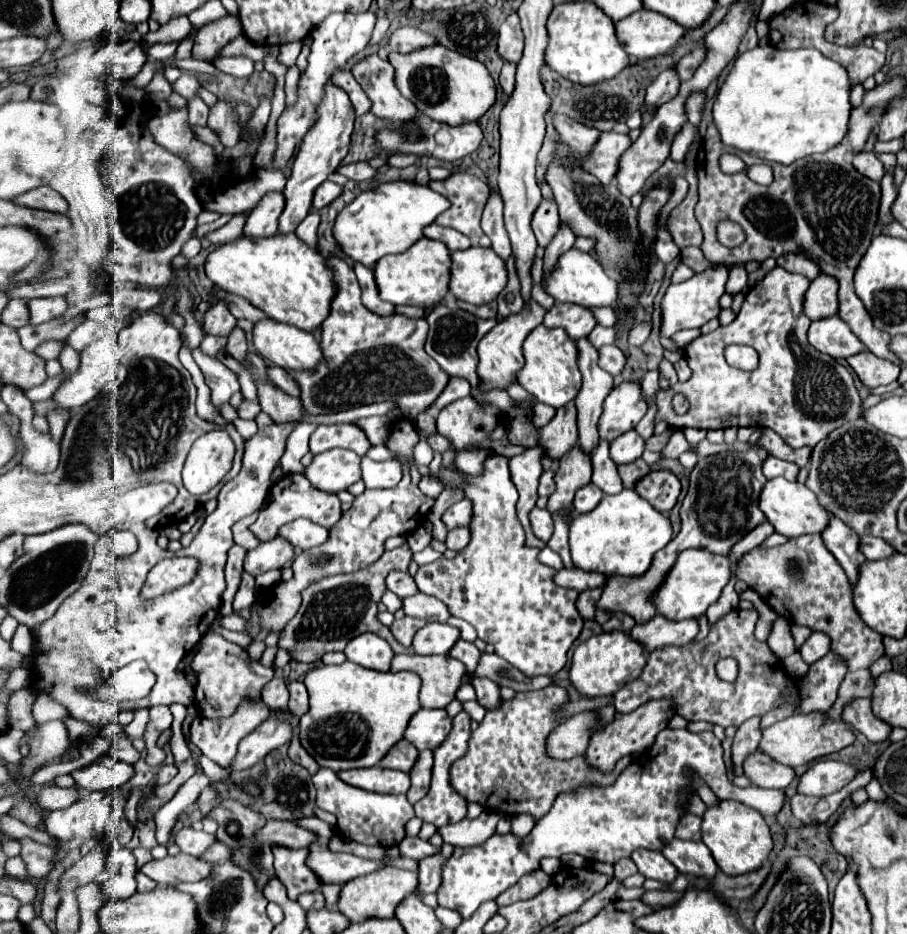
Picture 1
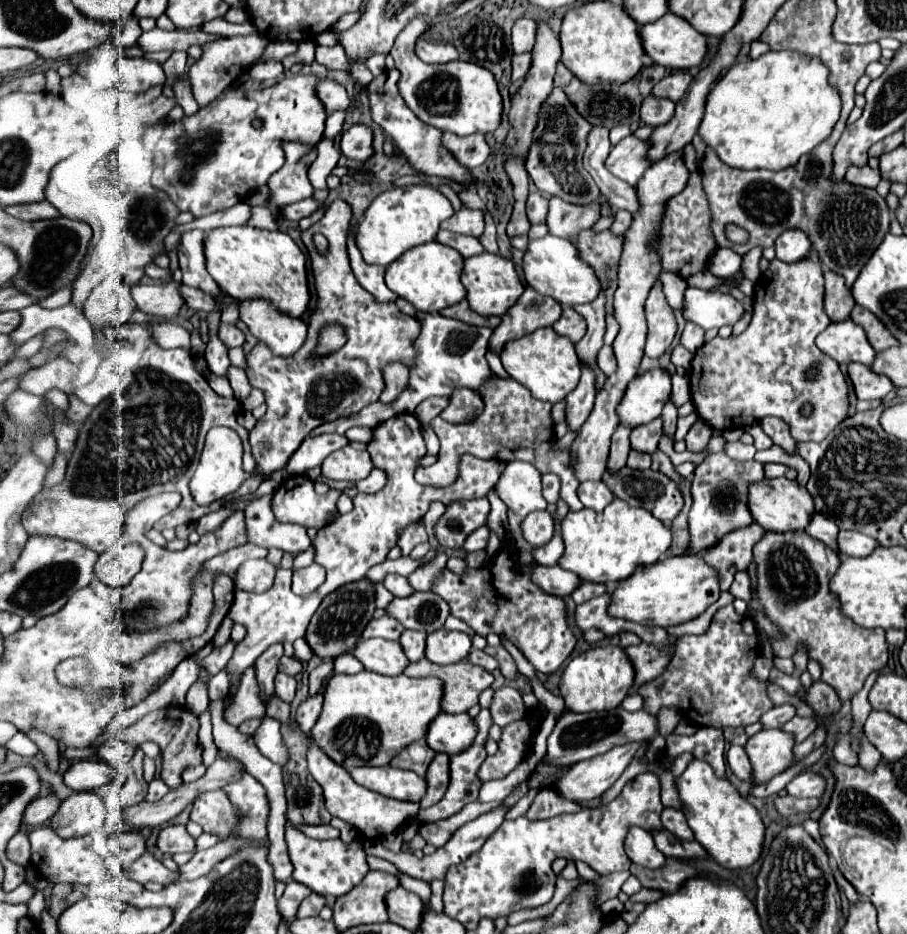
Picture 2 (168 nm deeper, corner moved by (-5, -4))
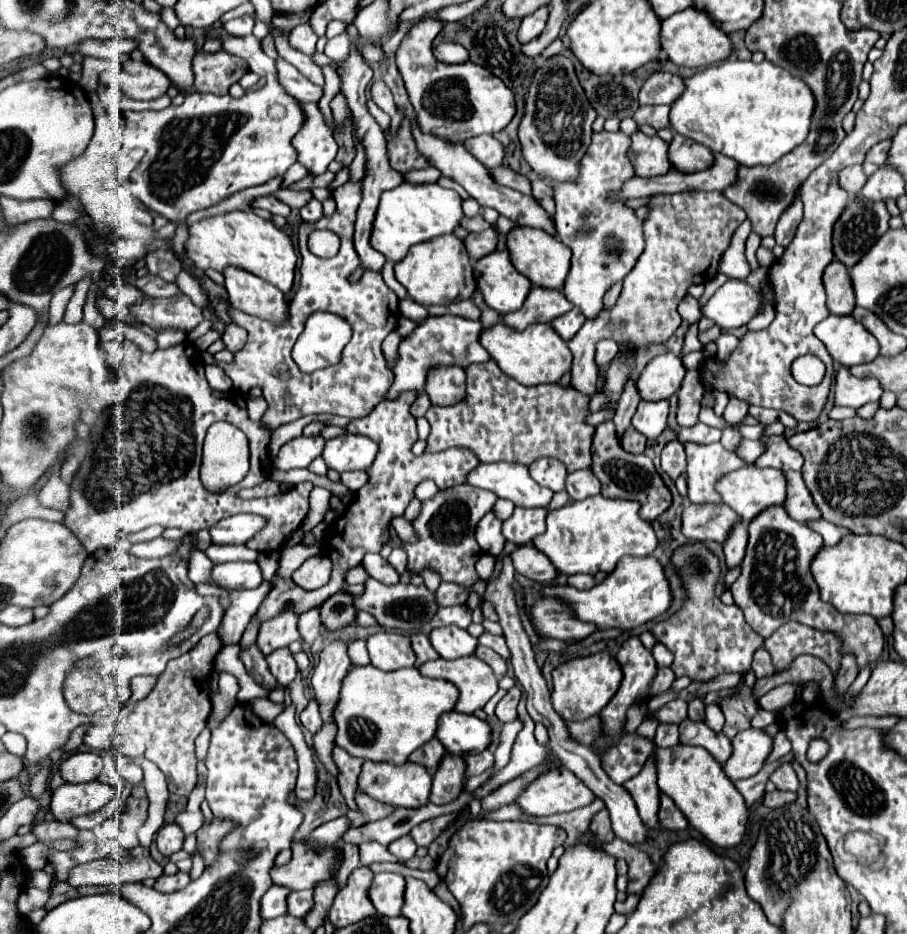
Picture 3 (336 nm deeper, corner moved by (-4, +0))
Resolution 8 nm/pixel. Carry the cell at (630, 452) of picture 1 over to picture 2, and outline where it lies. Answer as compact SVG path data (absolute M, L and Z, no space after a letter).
M655 419L647 425L641 425L631 431L631 449L643 451L643 453L653 453L657 449L659 437L663 431L663 421Z

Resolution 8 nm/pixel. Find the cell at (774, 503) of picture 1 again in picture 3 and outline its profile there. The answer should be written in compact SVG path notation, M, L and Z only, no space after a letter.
M748 465L748 467L740 467L736 471L730 471L726 475L722 475L716 481L716 491L720 493L722 501L732 507L744 521L754 519L754 515L758 515L760 511L764 511L764 507L770 505L782 505L784 503L784 475L782 471L776 469L760 469L756 465Z

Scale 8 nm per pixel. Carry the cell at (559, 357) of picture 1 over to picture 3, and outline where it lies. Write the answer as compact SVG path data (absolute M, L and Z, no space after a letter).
M496 323L480 333L480 345L490 353L490 357L498 363L498 367L512 379L522 385L540 385L560 381L560 377L572 365L572 353L568 345L552 331L550 325L536 323L526 327L524 331L516 331L504 323Z

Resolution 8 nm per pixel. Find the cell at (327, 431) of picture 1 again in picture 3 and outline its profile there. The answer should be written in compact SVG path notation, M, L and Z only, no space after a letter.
M296 437L282 445L276 457L276 467L282 471L308 467L310 461L322 453L322 449L324 449L322 437Z

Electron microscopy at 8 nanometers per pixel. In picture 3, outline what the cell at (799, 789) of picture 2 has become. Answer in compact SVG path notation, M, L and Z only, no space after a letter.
M782 763L772 775L770 781L782 789L782 791L798 791L798 777L794 773L794 769L790 767L790 763Z

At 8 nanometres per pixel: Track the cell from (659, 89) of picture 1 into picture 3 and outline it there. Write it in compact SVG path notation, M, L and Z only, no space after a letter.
M662 105L662 107L640 107L634 113L634 121L638 125L650 125L650 127L654 127L658 131L658 129L668 127L668 111L670 111L668 105Z

